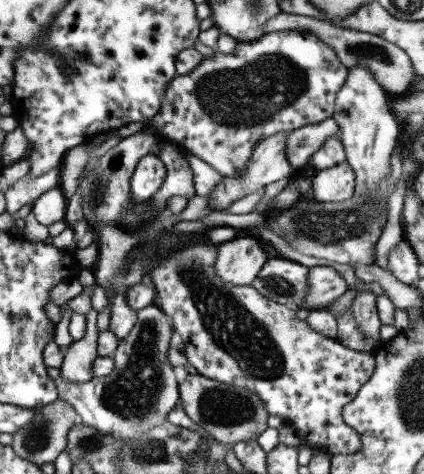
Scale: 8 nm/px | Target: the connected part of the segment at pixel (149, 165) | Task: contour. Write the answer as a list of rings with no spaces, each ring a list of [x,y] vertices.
[[[156,151],[138,161],[130,178],[130,193],[135,204],[146,202],[160,191],[166,180],[166,169]]]

